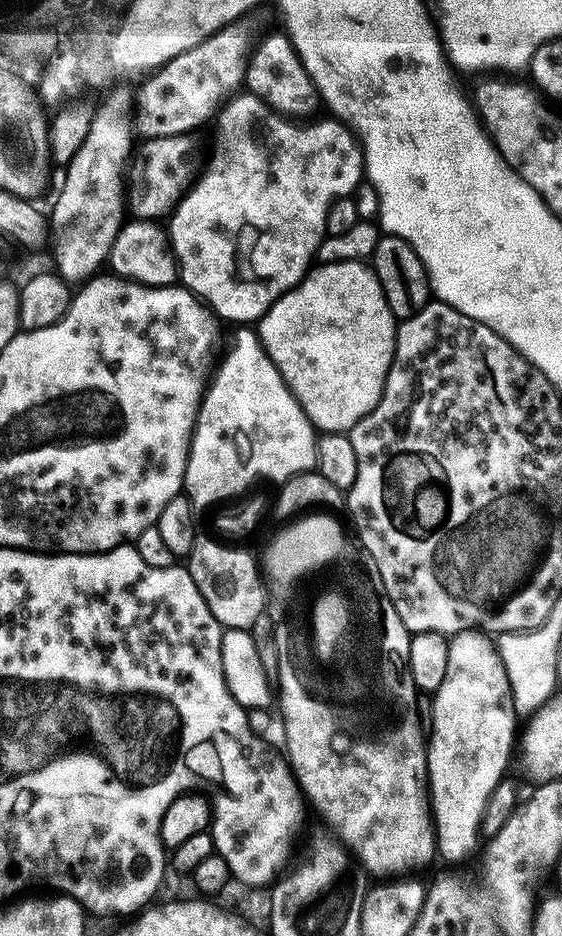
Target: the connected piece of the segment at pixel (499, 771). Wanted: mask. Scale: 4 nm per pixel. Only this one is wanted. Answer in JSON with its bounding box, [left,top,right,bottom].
[428,630,517,860]

